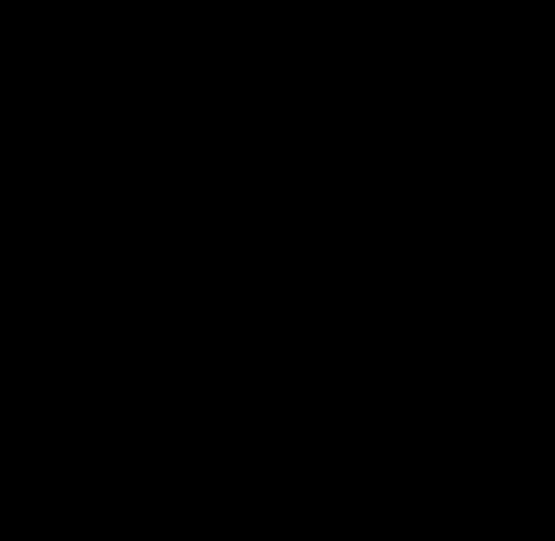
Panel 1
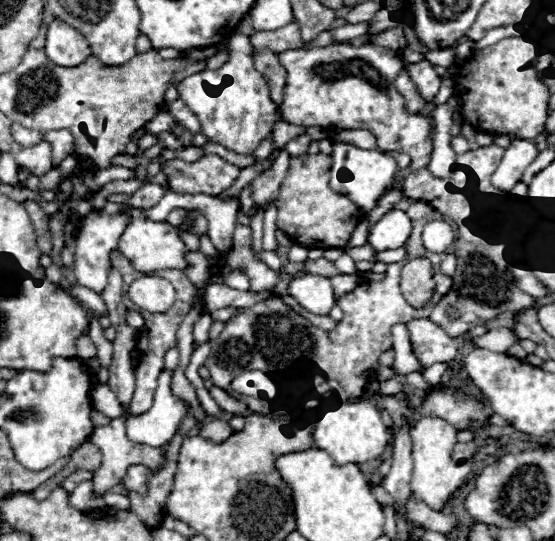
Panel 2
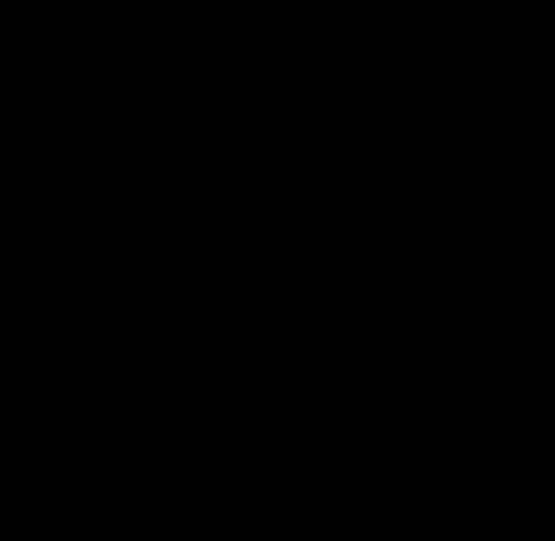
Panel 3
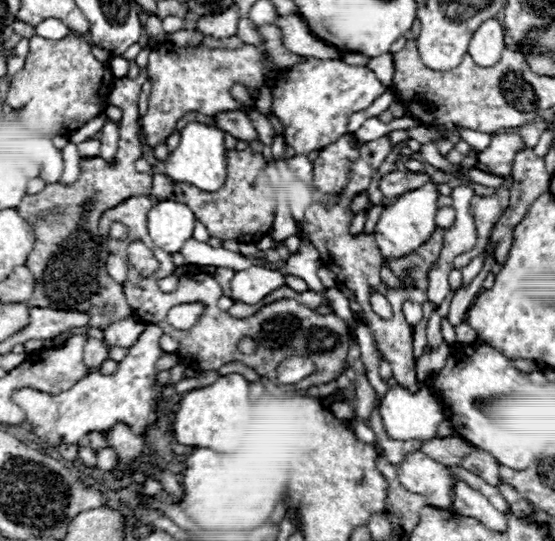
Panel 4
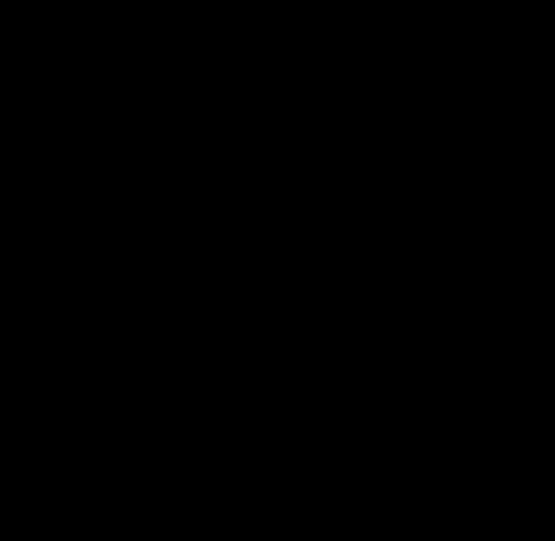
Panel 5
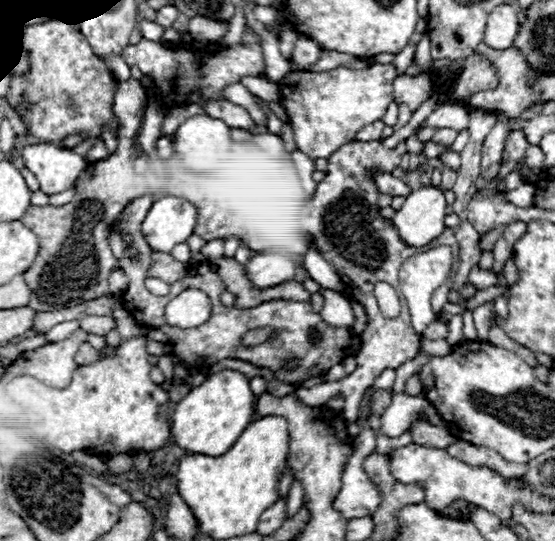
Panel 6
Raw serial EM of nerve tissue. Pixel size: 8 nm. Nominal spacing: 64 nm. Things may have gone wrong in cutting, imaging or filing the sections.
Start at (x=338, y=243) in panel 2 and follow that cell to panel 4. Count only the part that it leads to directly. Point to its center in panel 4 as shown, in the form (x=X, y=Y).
(x=245, y=210)

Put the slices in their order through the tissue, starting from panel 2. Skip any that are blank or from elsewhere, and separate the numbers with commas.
2, 4, 6

